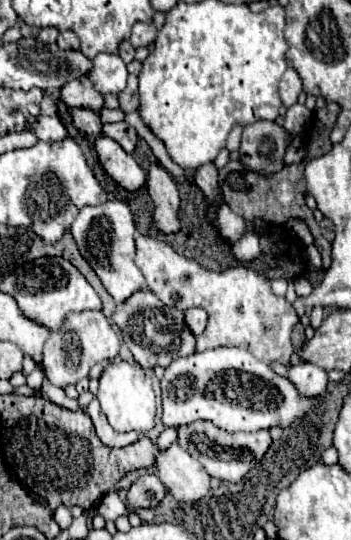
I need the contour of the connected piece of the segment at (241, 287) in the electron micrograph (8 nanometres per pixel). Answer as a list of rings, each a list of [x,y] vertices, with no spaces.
[[[136,232],[136,266],[146,278],[148,290],[152,290],[166,306],[176,306],[180,310],[200,306],[208,312],[208,326],[202,336],[198,336],[196,352],[218,348],[218,346],[238,346],[246,348],[250,354],[262,362],[282,362],[288,366],[294,346],[290,342],[290,332],[298,322],[292,304],[284,296],[274,296],[270,290],[270,280],[246,266],[228,268],[226,272],[212,272],[188,260],[172,250],[166,242],[142,236]]]

